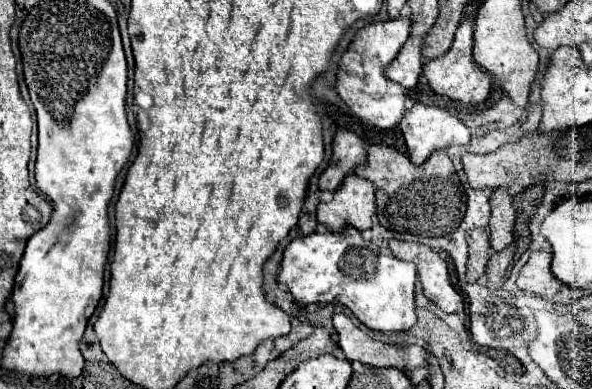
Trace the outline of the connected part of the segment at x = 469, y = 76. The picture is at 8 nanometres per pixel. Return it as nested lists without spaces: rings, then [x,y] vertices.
[[[463,20],[455,32],[449,52],[443,54],[441,58],[425,62],[423,76],[427,78],[431,88],[441,96],[447,96],[447,98],[463,102],[463,104],[481,104],[489,96],[491,76],[487,72],[483,72],[479,66],[475,66],[471,54],[473,54],[473,22]]]

